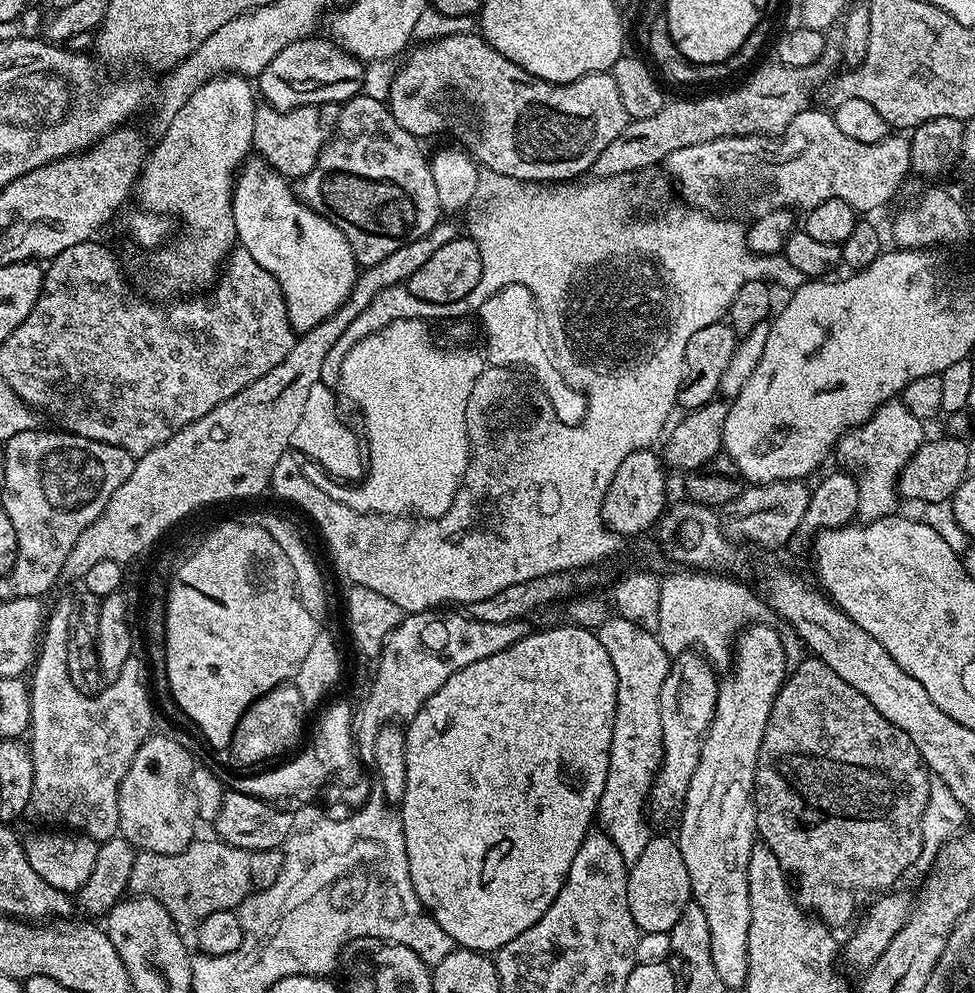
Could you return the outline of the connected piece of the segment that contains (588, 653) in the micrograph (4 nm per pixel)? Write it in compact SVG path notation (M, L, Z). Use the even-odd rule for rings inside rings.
M575 626L567 627L548 628L545 632L529 631L528 635L523 636L518 642L514 642L514 646L510 646L498 654L490 654L490 658L482 658L482 662L474 662L470 666L458 670L458 674L450 677L424 703L422 710L418 710L418 714L413 720L407 721L406 724L404 733L406 738L406 790L404 791L404 799L398 805L398 811L400 821L404 827L404 837L406 838L406 854L408 855L408 865L410 866L410 878L414 882L414 890L418 894L418 898L424 903L431 916L436 919L438 926L442 926L442 930L446 930L446 934L450 934L453 945L461 948L469 948L475 952L485 954L495 954L500 951L502 946L506 946L506 942L514 942L514 938L518 938L518 934L522 934L522 930L530 930L530 926L534 926L534 922L538 922L538 918L542 918L542 914L546 914L546 910L554 902L554 898L558 898L558 890L562 890L562 886L570 874L570 862L574 862L574 854L578 854L578 846L582 846L585 836L588 835L593 827L594 817L597 815L600 806L602 790L604 789L606 774L610 766L610 742L612 741L614 714L616 713L614 662L610 662L610 654L606 654L606 646L602 646L599 635L593 629Z

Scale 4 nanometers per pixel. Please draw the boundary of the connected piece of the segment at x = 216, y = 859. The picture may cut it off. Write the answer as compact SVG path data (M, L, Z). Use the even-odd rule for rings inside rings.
M197 838L192 841L186 851L178 854L154 854L143 850L137 851L128 887L137 896L149 896L162 902L162 906L166 906L172 923L177 928L181 930L195 929L215 911L239 909L248 895L261 888L269 888L278 878L280 867L284 865L284 857L285 853L280 850L254 852L238 849L219 838L213 838L213 840Z

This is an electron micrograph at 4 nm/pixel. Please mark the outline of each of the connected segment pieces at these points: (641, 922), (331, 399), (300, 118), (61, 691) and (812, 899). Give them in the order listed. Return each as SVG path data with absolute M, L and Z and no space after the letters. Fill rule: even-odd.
M652 836L638 862L629 867L627 902L631 917L641 933L669 933L685 906L691 903L689 871L682 861L679 843L672 837Z
M320 381L312 385L302 410L301 421L290 434L291 449L302 453L309 461L320 466L328 476L342 482L359 481L366 472L366 460L355 434L340 420L336 408L334 391L329 385Z
M261 103L254 114L254 138L252 146L255 155L262 157L281 176L299 178L310 174L322 154L322 150L328 145L328 141L336 134L336 124L340 120L340 108L334 104L307 104L301 108L295 108L289 112L283 112L277 108L271 108L266 103Z
M66 594L56 604L56 609L51 609L47 615L46 623L42 629L42 639L38 645L38 653L34 661L34 667L31 669L30 691L32 694L32 723L30 725L30 743L32 746L32 757L34 758L34 794L30 794L30 806L28 812L36 820L41 820L44 826L63 826L68 830L75 830L77 833L83 834L97 842L103 842L110 837L117 835L120 819L118 818L118 790L122 778L126 774L126 770L130 766L130 762L134 758L144 741L153 735L152 728L152 708L154 712L154 696L150 691L150 668L143 659L139 660L139 655L134 654L130 658L126 658L126 666L122 666L122 674L118 674L116 679L111 681L107 686L101 687L95 694L79 692L74 686L74 682L70 682L70 674L66 670L66 646L68 645L68 615L72 609L72 596Z
M815 658L807 659L801 659L799 661L801 664L793 672L791 669L790 675L780 688L780 693L776 695L776 701L770 710L770 718L766 722L766 730L762 734L762 746L758 750L758 762L752 787L752 799L756 801L756 834L788 873L794 885L794 895L801 908L829 928L839 930L843 924L853 923L852 915L856 911L857 913L861 911L865 901L891 889L895 885L892 883L919 858L920 851L925 851L922 816L932 796L933 781L924 766L923 758L920 757L920 751L916 749L914 742L910 742L910 734L898 730L898 726L882 718L882 714L878 714L878 710L870 706L868 699L858 694L858 690L854 690L850 682L842 682L842 678L838 678L838 674L834 674L834 670L826 666L826 662Z

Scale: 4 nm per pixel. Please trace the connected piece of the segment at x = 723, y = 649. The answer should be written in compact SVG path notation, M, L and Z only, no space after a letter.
M700 570L676 572L674 576L665 575L660 581L658 626L655 630L660 645L672 658L699 646L717 669L727 669L730 664L730 638L735 637L742 626L763 621L767 617L764 615L770 612L768 605L753 589L752 593L746 585L731 580L728 577L731 575L705 574Z

